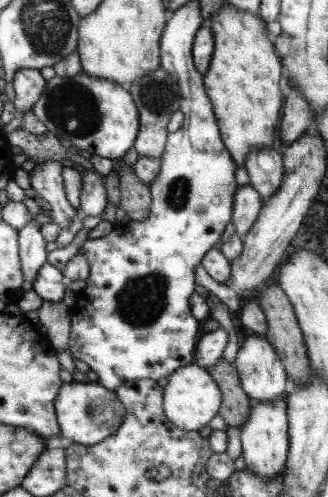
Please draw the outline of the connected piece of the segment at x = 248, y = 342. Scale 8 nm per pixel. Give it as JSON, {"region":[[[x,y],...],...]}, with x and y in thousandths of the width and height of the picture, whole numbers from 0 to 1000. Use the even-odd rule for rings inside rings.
{"region":[[[805,676],[753,678],[707,732],[735,751],[750,795],[780,811],[848,805],[866,791],[869,734],[845,702]]]}

